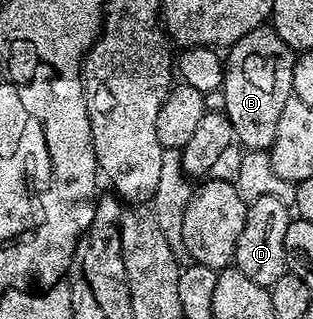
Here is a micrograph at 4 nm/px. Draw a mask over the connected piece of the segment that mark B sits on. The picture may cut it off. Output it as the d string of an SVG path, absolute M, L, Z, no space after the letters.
M264 24L253 28L253 32L245 32L245 36L233 43L226 54L221 109L233 124L237 142L244 151L270 151L277 134L277 120L281 120L281 108L285 108L293 96L296 51L281 40L274 25Z

